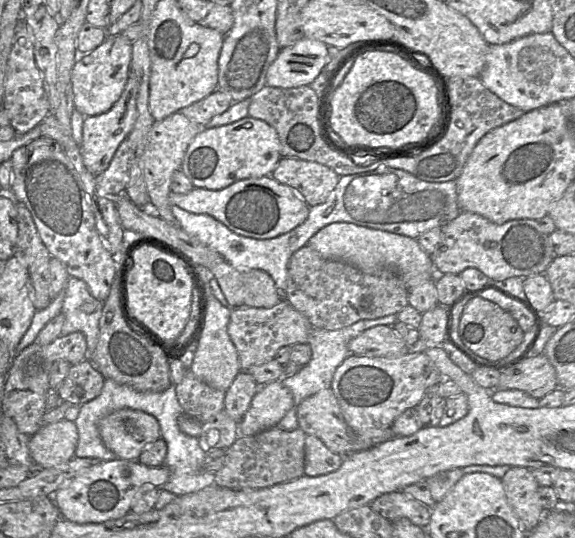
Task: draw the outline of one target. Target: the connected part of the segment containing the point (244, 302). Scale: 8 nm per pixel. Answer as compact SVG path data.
M222 261L210 269L233 308L271 308L281 301L274 280L265 271L235 268Z

